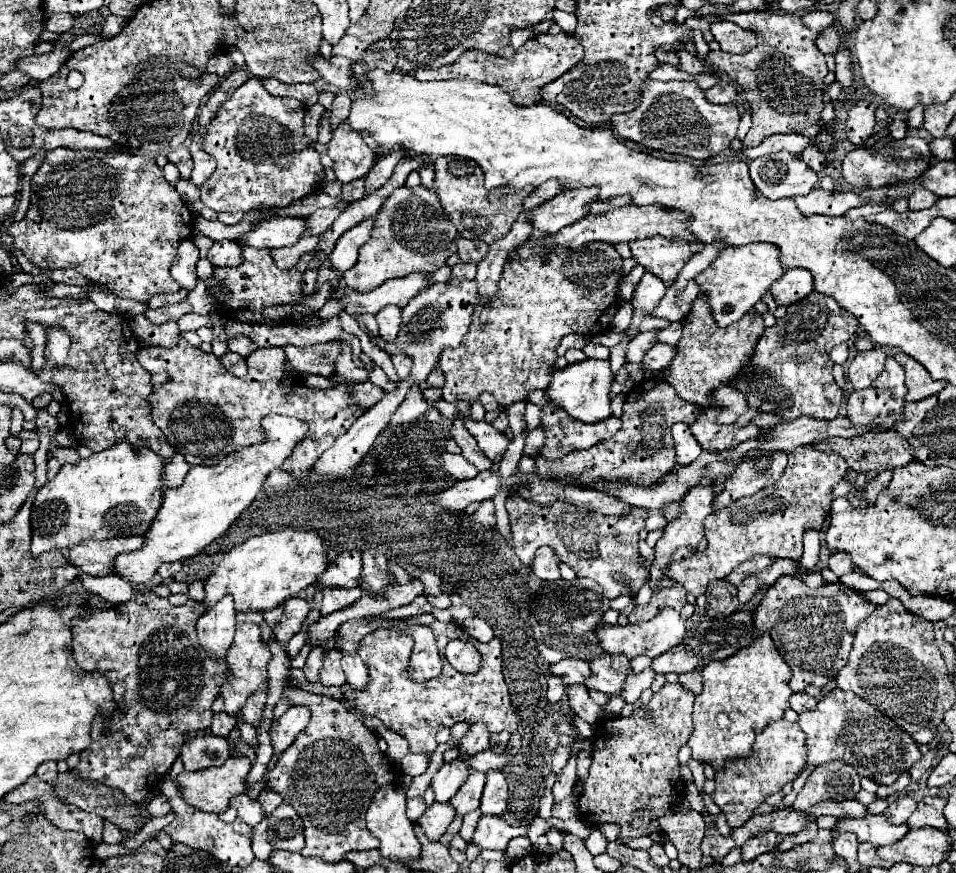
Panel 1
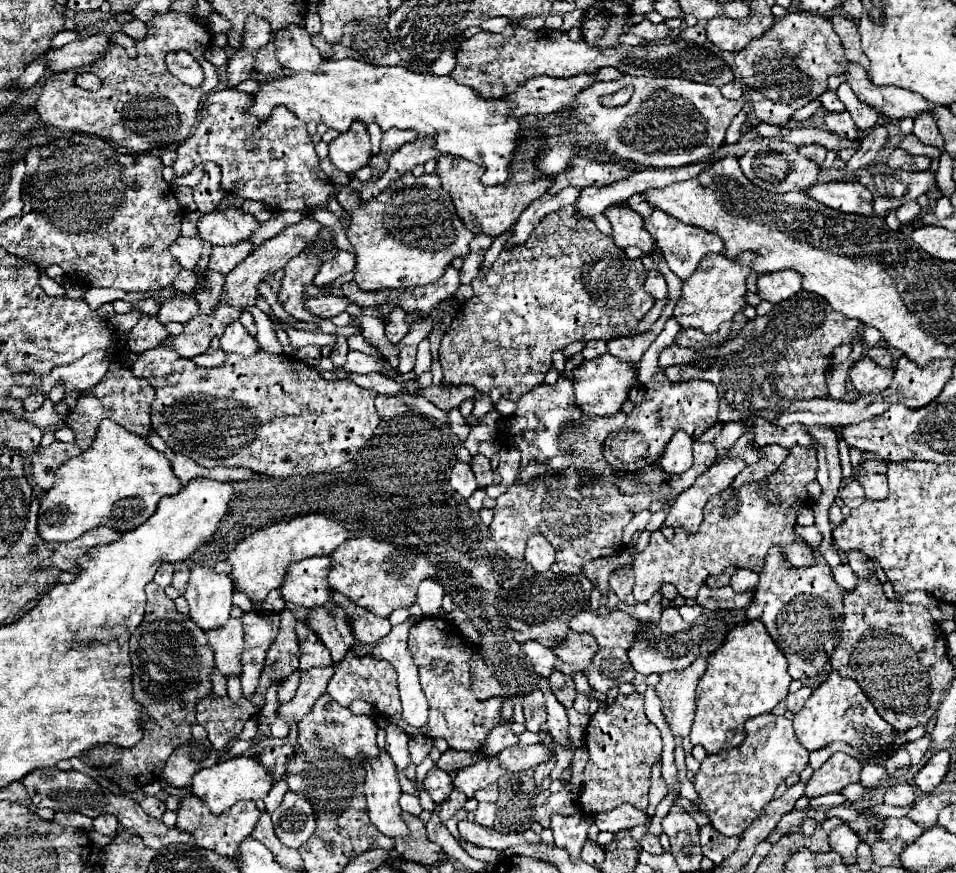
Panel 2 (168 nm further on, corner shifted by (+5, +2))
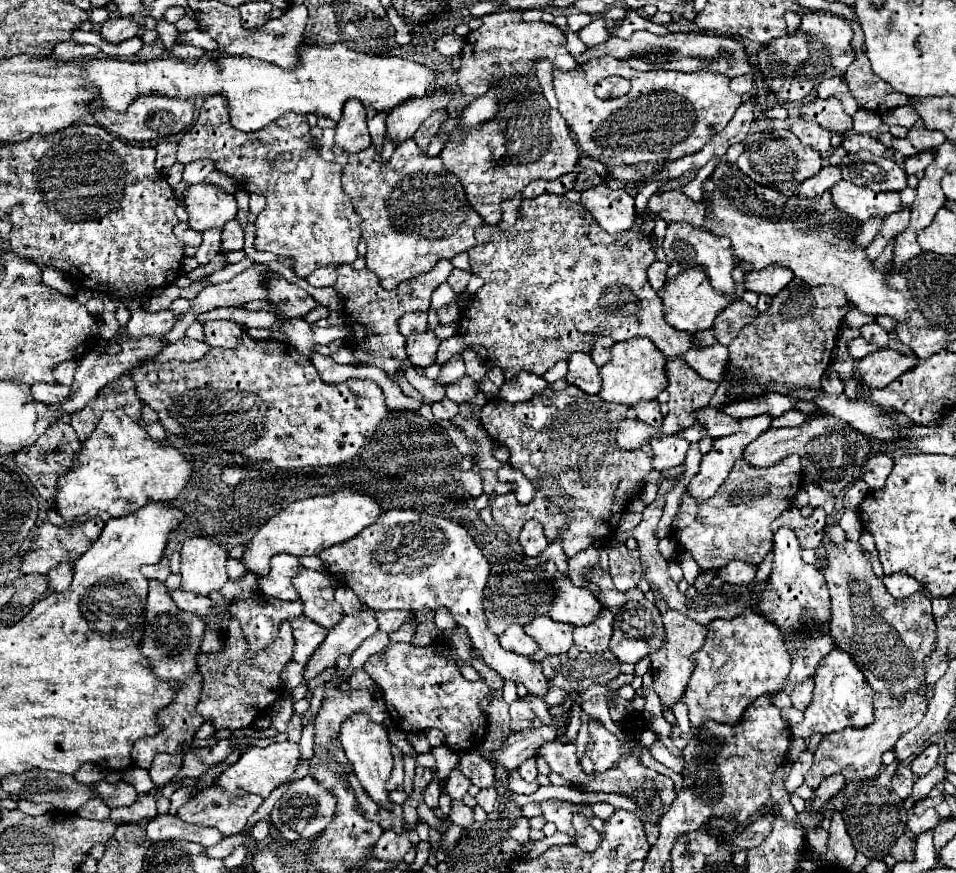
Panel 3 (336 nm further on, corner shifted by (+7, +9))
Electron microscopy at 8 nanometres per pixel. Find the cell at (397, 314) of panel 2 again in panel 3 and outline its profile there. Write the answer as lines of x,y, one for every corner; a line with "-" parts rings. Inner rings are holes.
408,312
398,320
398,328
402,336
412,336
412,334
422,334
426,332
426,312

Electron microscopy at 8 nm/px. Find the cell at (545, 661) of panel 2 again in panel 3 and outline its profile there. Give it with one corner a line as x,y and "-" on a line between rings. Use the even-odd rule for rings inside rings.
512,624
500,636
500,644
504,650
512,650
512,652
522,654
522,656
532,656
538,650
538,644
524,632
524,628
520,624

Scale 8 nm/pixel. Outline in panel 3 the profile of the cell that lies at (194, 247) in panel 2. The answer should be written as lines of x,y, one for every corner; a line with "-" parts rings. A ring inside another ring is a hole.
188,222
176,224
176,226
174,226
174,234
176,234
176,238
182,240
186,246
198,248
198,246
202,244
202,234
198,234
196,230
192,230
192,228
188,226

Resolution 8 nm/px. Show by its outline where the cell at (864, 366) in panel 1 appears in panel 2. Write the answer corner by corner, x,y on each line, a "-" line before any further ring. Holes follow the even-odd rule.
862,357
854,367
850,367
850,379
860,393
882,393
888,389
894,377
894,369
876,365
870,357

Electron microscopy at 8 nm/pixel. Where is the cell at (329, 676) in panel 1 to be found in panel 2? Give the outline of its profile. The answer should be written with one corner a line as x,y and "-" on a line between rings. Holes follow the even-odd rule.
300,619
296,625
296,635
298,635
298,647
300,647
300,665
298,665
300,671
308,671
312,667
322,667
332,663
332,657
326,645

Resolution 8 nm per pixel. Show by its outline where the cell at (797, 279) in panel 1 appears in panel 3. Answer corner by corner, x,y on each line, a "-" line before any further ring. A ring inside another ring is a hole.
770,264
762,270
752,270
752,272
746,272
746,278
744,278
744,288
746,290
752,290
756,294
768,294
768,296
774,296
778,294
790,280
794,278
794,274
790,274
788,268
784,266
778,266
778,264

